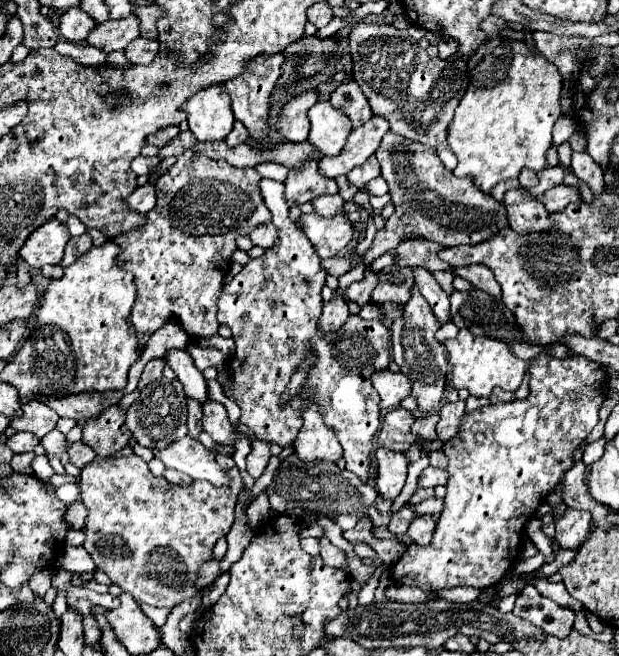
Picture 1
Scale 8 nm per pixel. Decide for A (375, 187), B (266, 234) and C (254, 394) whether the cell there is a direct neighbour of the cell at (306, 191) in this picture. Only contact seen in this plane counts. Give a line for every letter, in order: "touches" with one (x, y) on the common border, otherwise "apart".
A: apart
B: apart
C: touches (284, 196)

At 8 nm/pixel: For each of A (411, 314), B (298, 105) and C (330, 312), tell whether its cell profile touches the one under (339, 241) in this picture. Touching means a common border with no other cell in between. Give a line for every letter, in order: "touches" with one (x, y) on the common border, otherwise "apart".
A: apart
B: apart
C: apart

